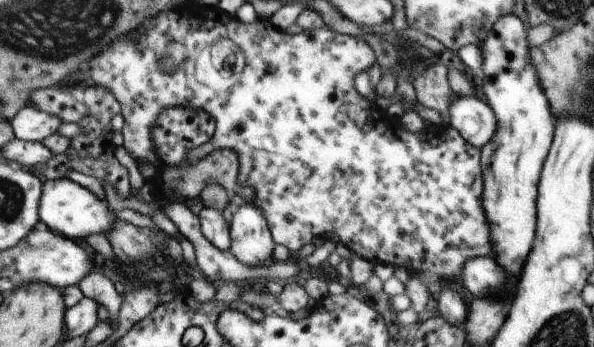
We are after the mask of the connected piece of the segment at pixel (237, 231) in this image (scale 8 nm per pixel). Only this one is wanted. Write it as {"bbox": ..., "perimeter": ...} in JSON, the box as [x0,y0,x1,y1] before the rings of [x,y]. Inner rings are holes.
{"bbox":[229,202,275,267],"perimeter":[[[244,202],[233,215],[229,251],[239,262],[257,267],[273,257],[275,245],[261,209]]]}

